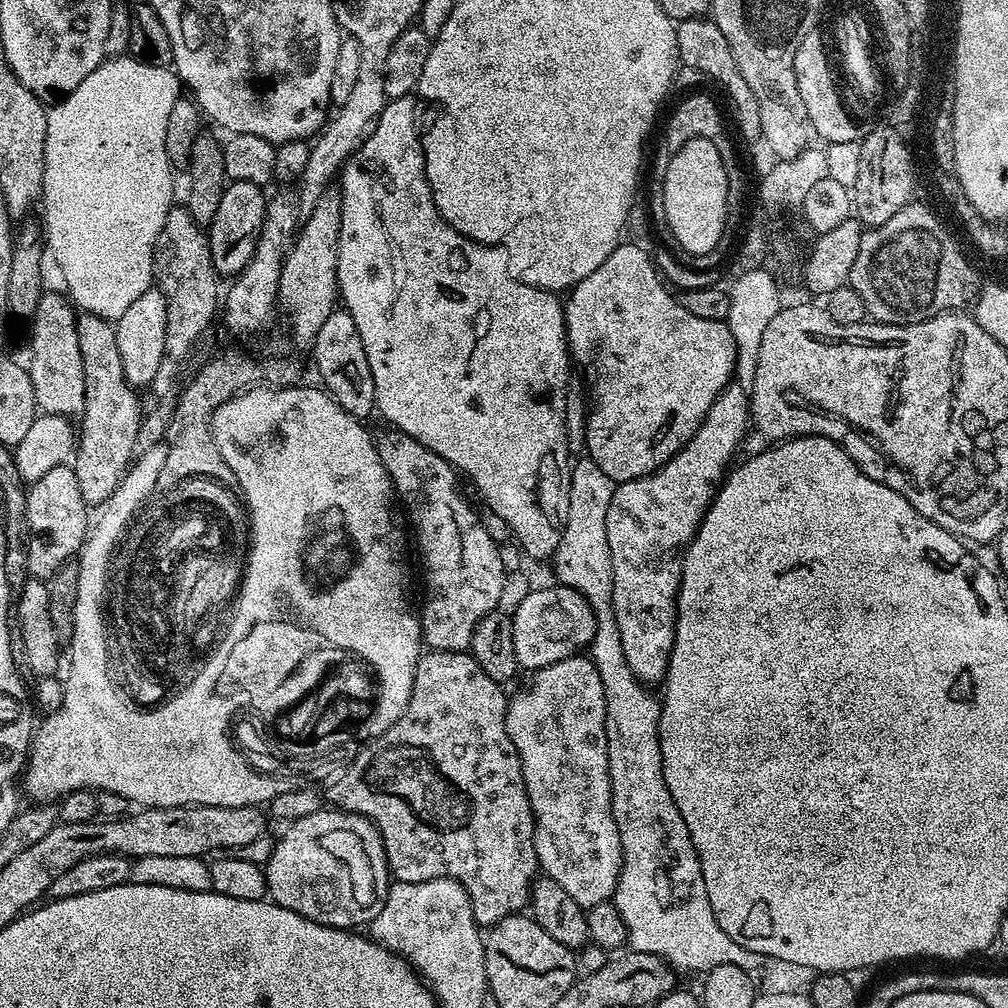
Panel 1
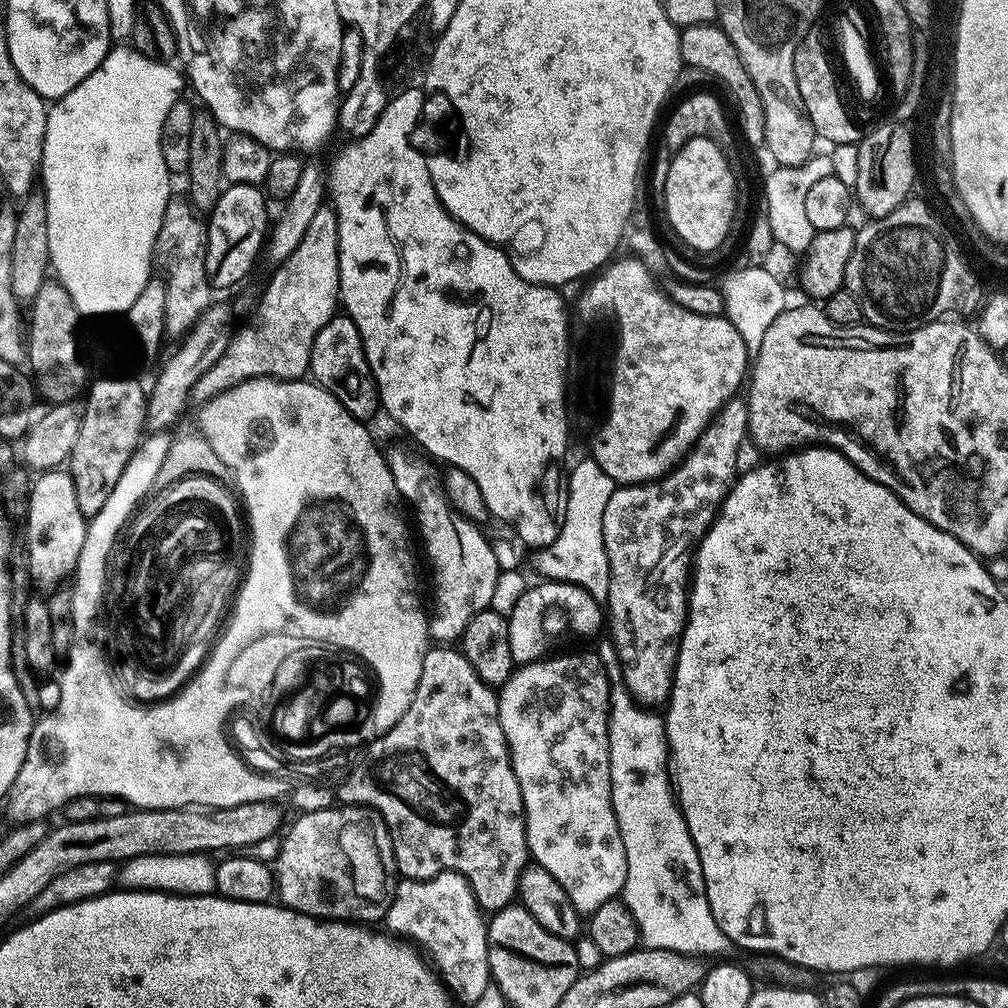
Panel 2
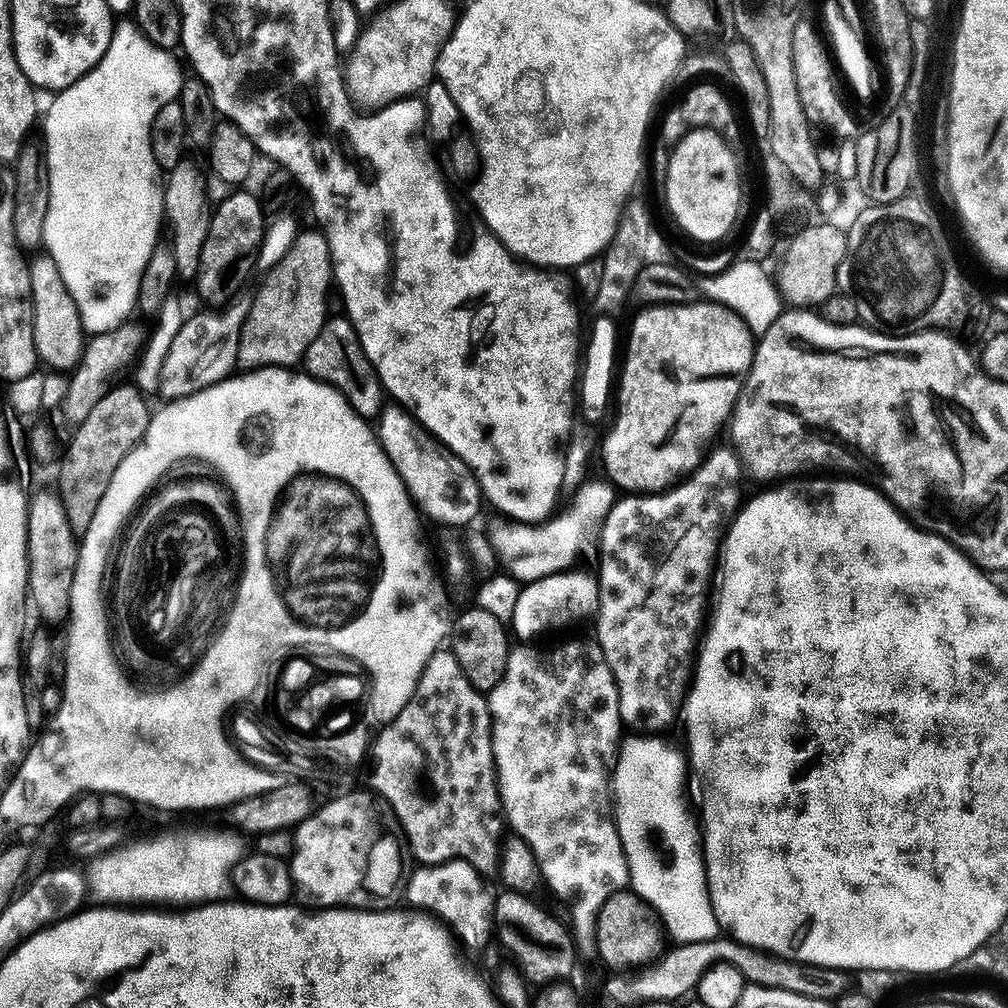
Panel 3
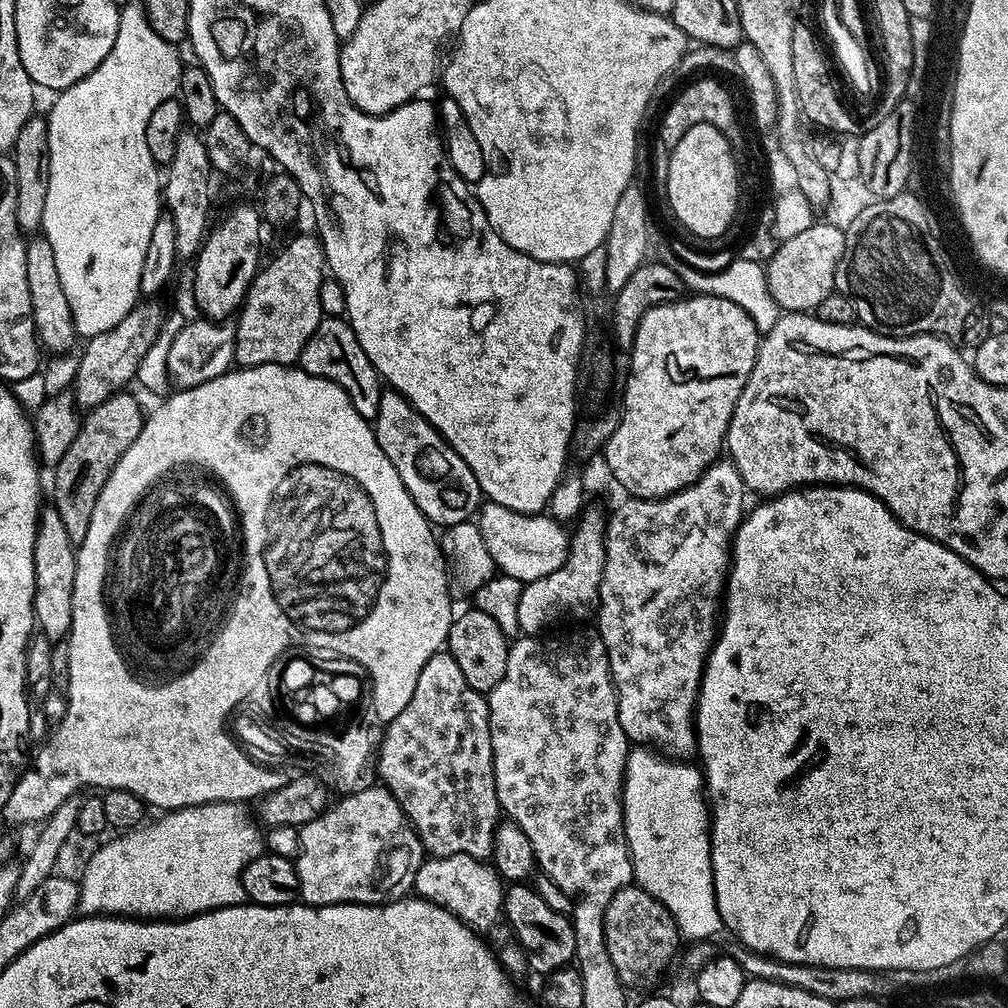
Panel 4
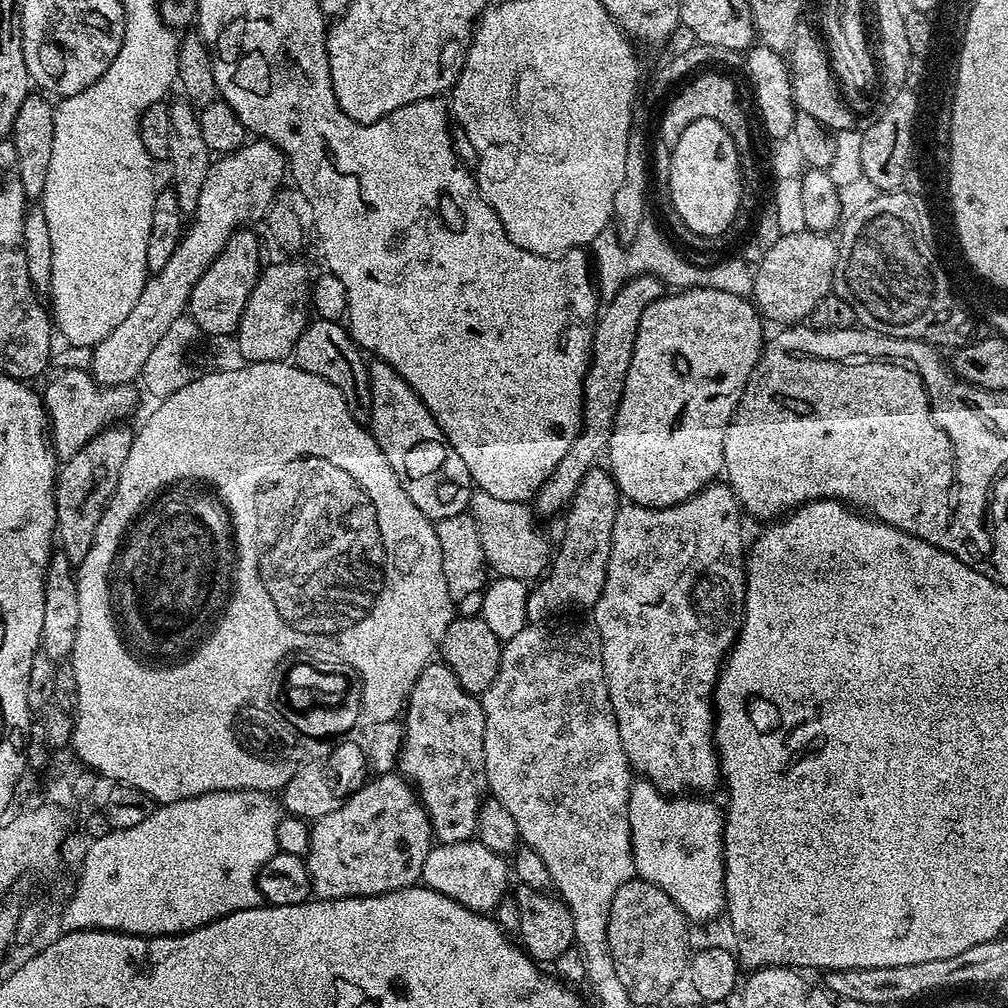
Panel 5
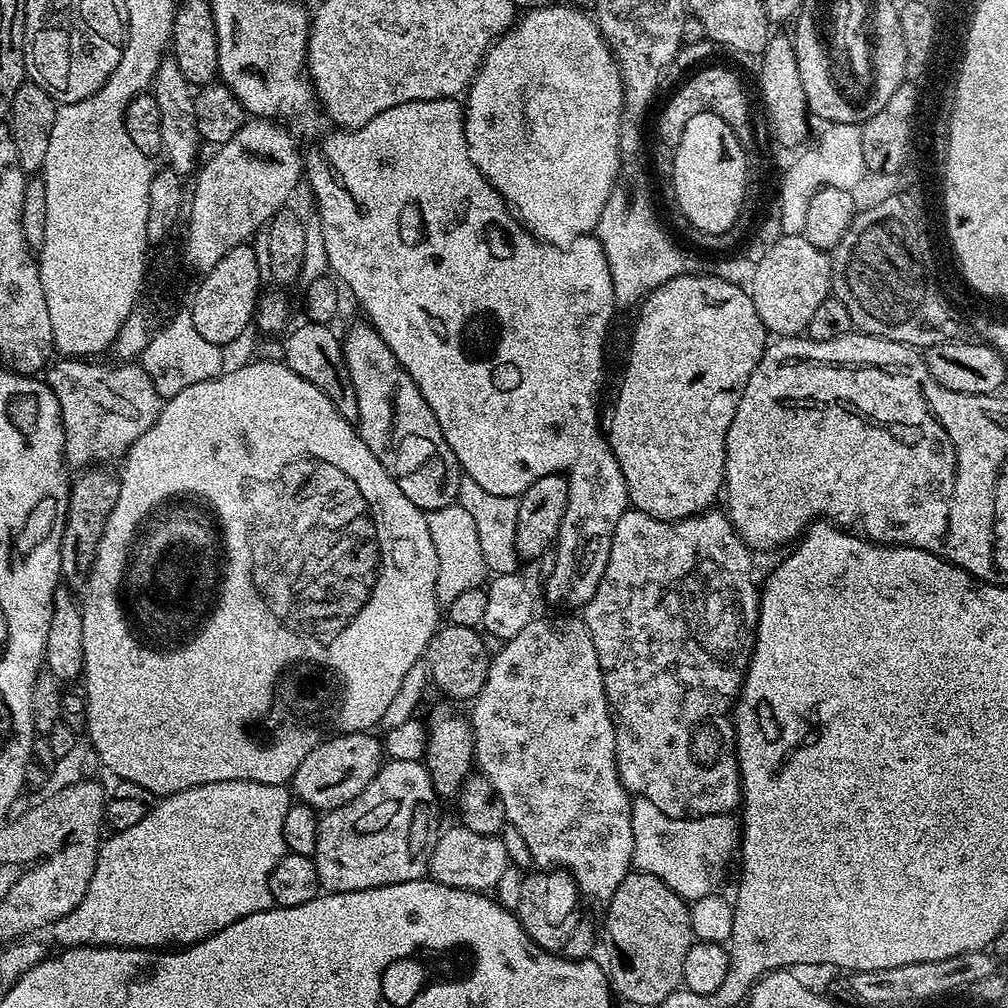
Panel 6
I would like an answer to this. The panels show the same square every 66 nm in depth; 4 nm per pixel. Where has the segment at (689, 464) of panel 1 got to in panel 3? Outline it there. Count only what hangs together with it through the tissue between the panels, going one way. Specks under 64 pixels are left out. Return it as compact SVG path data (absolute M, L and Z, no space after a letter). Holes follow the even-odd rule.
M731 447L716 448L705 455L702 463L683 480L672 485L663 492L651 494L624 494L617 499L611 510L606 514L604 524L600 527L598 548L600 544L600 610L594 617L596 633L594 639L600 645L602 654L606 654L606 662L614 674L614 682L618 686L620 695L620 719L625 725L637 724L640 730L664 730L672 719L679 717L682 712L684 697L688 691L690 677L694 672L694 653L698 648L698 637L702 632L702 621L706 616L706 604L704 599L709 599L708 583L714 580L714 557L722 543L722 537L726 531L726 521L735 516L741 503L740 496L740 472L742 473L742 461Z

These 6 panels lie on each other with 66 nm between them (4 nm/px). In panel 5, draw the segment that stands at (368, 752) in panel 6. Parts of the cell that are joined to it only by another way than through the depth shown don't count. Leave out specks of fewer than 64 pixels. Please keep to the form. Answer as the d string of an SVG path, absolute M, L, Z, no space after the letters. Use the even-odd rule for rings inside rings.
M344 740L332 753L311 764L303 764L282 789L282 808L287 815L309 822L321 820L330 810L338 810L369 779L370 769L365 749L352 740Z

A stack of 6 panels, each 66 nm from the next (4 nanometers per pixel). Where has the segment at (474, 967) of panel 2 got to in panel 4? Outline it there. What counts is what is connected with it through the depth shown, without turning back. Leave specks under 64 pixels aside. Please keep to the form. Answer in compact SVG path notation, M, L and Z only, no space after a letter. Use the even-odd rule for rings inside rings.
M450 854L425 859L416 875L414 892L421 900L450 910L473 930L491 929L501 919L505 881L491 863L466 854Z

